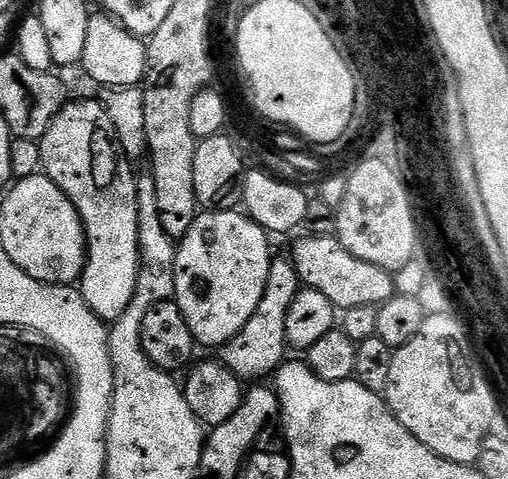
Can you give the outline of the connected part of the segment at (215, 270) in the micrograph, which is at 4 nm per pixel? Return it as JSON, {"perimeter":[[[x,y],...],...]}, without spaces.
{"perimeter":[[[241,210],[202,211],[177,244],[173,302],[177,303],[195,344],[220,349],[256,313],[268,285],[271,236]]]}

